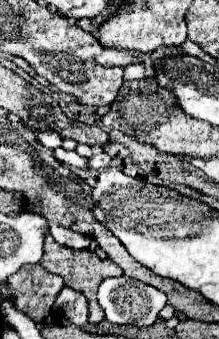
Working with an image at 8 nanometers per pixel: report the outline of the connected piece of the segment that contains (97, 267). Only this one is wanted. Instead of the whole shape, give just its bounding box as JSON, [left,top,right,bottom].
[39,235,123,323]

